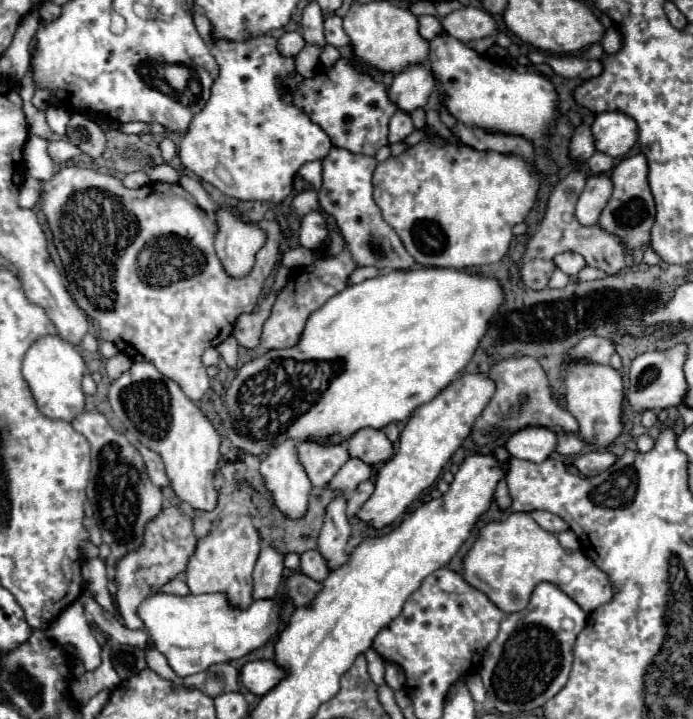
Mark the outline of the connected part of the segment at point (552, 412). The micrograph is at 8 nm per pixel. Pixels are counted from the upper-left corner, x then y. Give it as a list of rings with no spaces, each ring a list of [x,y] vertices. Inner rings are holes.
[[[529,356],[509,358],[505,362],[495,364],[489,370],[489,376],[495,380],[497,390],[495,390],[495,396],[491,398],[491,402],[485,406],[485,410],[481,412],[481,416],[473,424],[471,436],[477,444],[495,442],[499,436],[515,432],[517,428],[525,428],[525,426],[561,426],[565,432],[577,432],[579,430],[573,414],[569,414],[567,410],[559,408],[553,402],[547,374],[535,358],[529,358]],[[521,396],[529,396],[529,398],[521,408],[515,408],[515,402]]]

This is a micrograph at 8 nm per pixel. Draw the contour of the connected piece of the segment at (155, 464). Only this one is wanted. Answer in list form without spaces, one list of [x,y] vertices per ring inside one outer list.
[[[139,442],[135,446],[137,446],[137,450],[143,456],[143,462],[145,462],[145,468],[147,468],[147,474],[149,474],[151,482],[157,484],[157,486],[161,486],[161,488],[167,488],[169,486],[169,478],[165,474],[165,468],[163,468],[163,462],[161,462],[159,454],[151,452],[149,448],[143,448]]]

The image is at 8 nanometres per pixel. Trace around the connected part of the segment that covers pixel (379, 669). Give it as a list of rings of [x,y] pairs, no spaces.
[[[369,662],[369,676],[371,680],[381,686],[385,680],[383,680],[383,674],[385,674],[385,666],[381,662]]]

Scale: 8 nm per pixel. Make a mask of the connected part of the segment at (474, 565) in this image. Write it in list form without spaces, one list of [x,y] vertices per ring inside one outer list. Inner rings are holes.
[[[513,512],[501,522],[491,522],[481,528],[479,540],[465,558],[463,576],[507,614],[525,610],[535,586],[541,582],[555,584],[587,614],[597,606],[611,602],[615,596],[615,588],[601,568],[597,568],[583,552],[565,552],[555,534],[543,530],[529,514],[521,512]]]

